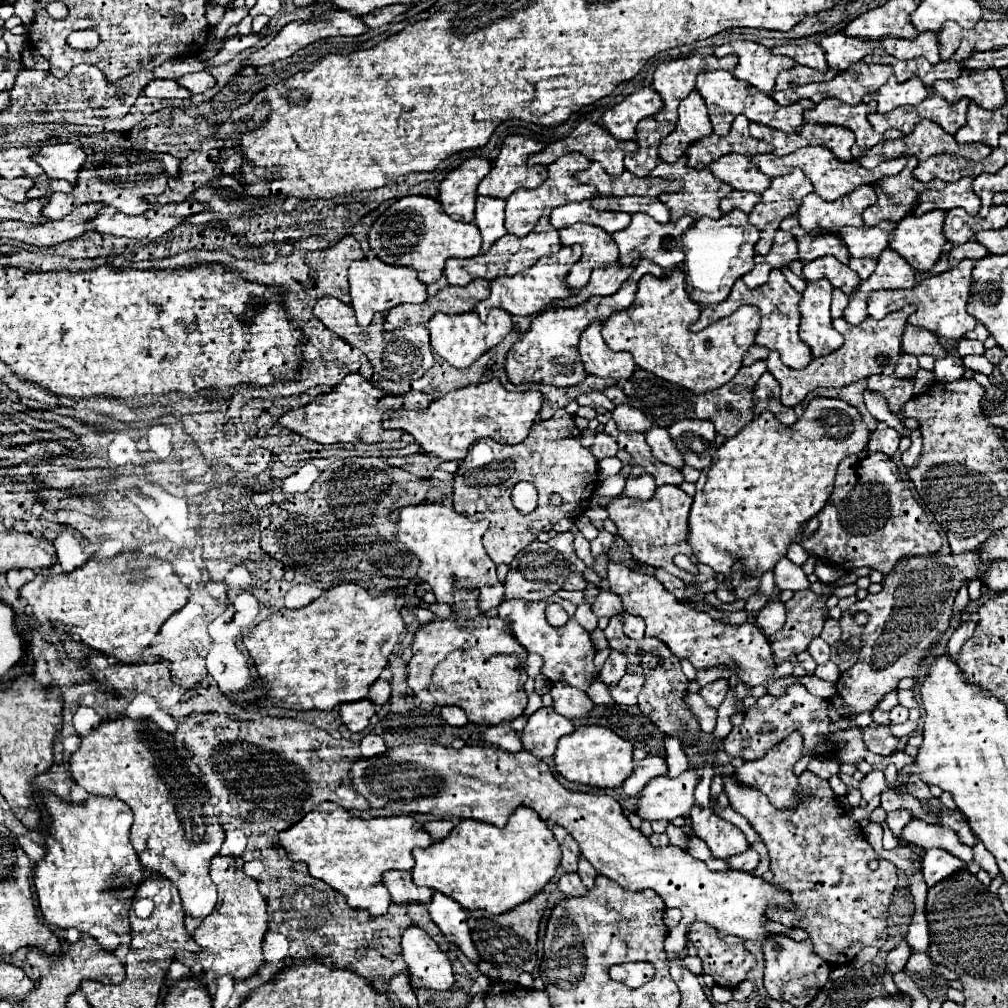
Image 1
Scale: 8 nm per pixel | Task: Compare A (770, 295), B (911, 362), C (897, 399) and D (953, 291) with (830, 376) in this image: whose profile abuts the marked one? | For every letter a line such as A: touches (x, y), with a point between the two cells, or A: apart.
A: touches (795, 368)
B: touches (896, 363)
C: touches (879, 374)
D: touches (896, 310)

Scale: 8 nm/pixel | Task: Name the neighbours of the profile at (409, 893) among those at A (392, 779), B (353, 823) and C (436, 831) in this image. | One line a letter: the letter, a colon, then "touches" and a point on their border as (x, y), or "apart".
A: apart
B: touches (385, 885)
C: apart

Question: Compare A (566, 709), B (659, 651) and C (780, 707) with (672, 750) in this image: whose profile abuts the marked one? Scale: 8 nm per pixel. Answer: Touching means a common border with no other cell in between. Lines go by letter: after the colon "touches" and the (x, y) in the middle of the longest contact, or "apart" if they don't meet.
A: apart
B: touches (677, 738)
C: apart

